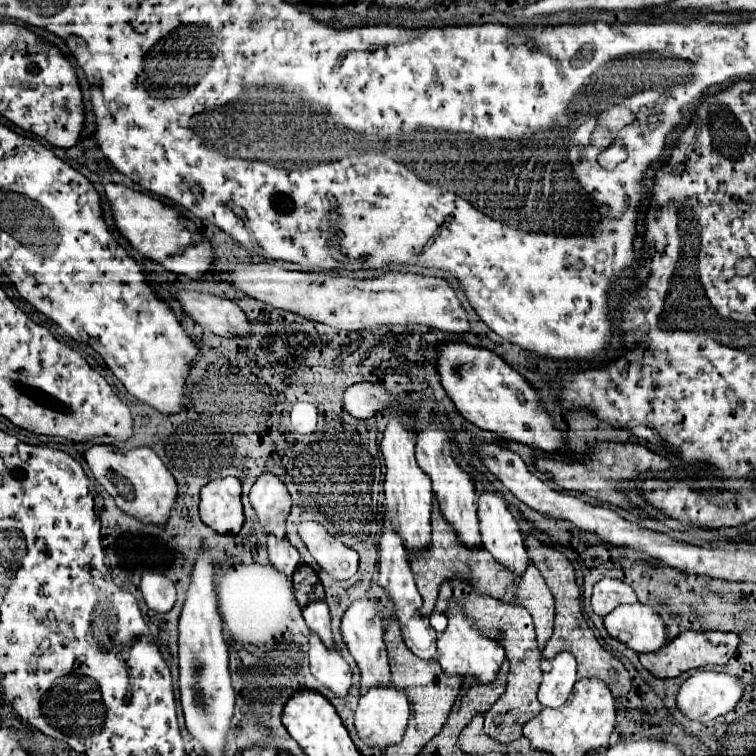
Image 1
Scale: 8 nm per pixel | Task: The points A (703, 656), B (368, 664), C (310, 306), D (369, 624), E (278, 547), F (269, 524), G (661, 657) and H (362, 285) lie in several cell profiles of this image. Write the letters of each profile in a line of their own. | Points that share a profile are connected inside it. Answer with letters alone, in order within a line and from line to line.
A G
B D
C H
E
F

